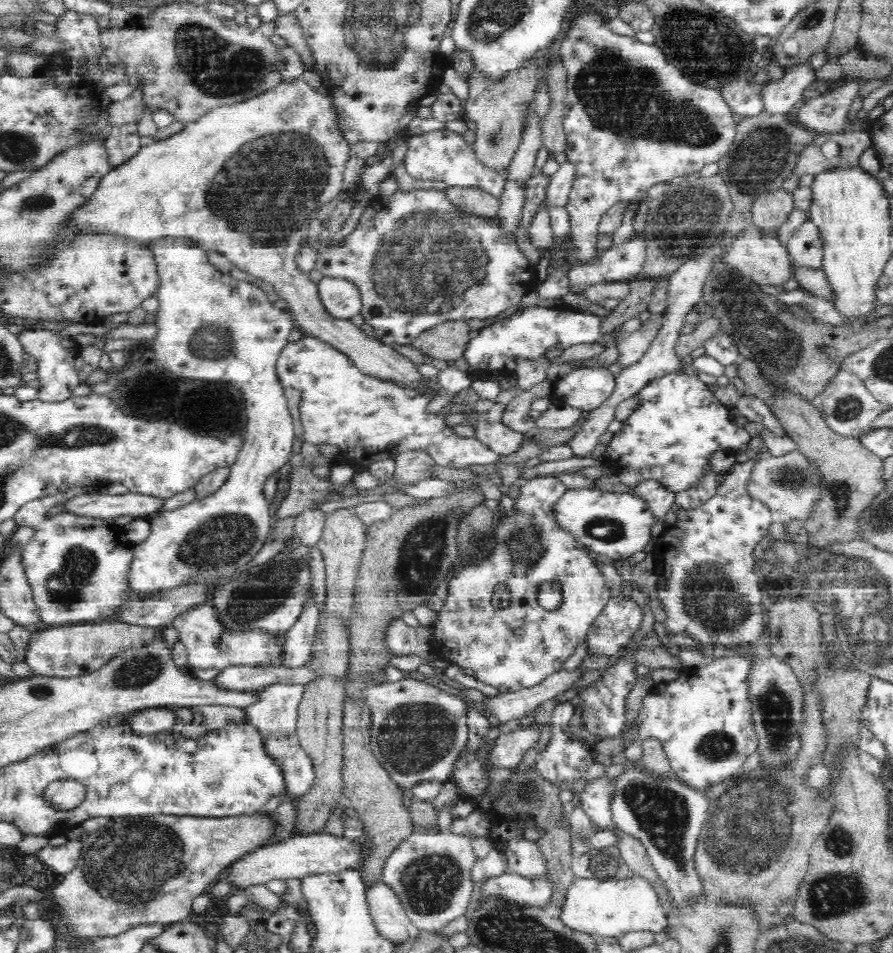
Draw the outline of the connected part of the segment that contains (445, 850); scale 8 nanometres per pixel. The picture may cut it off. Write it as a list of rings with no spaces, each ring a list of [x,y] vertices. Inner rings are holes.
[[[418,829],[412,836],[404,840],[384,866],[384,881],[390,893],[400,901],[408,919],[424,933],[439,933],[453,920],[464,920],[470,900],[474,892],[474,882],[470,879],[470,867],[477,859],[472,851],[472,838],[461,834],[441,831],[435,834],[425,829]]]

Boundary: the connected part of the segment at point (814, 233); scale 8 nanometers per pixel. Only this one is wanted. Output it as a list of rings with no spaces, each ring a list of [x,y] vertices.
[[[812,222],[802,224],[787,242],[795,268],[818,270],[821,268],[823,242],[820,231]]]

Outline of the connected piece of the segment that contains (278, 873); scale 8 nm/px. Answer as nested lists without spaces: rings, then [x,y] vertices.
[[[322,833],[312,836],[293,835],[283,842],[271,841],[264,847],[250,851],[229,864],[223,879],[232,890],[245,890],[254,887],[263,891],[263,888],[273,881],[302,881],[306,876],[318,873],[337,873],[346,869],[355,868],[360,862],[362,846],[349,841],[344,836]]]

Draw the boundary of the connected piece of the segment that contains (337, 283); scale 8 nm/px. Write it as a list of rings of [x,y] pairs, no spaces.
[[[323,277],[317,289],[328,313],[339,319],[359,314],[361,294],[358,286],[343,278]]]

